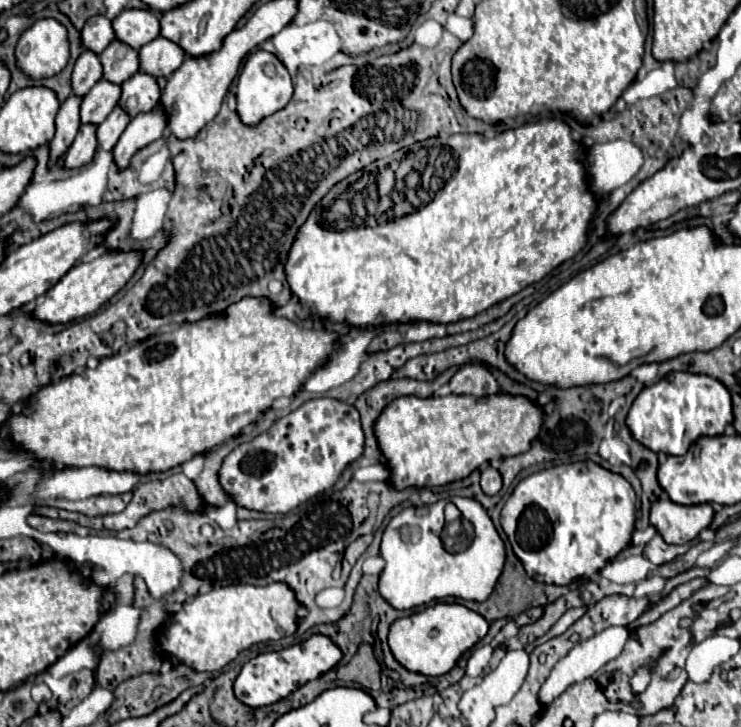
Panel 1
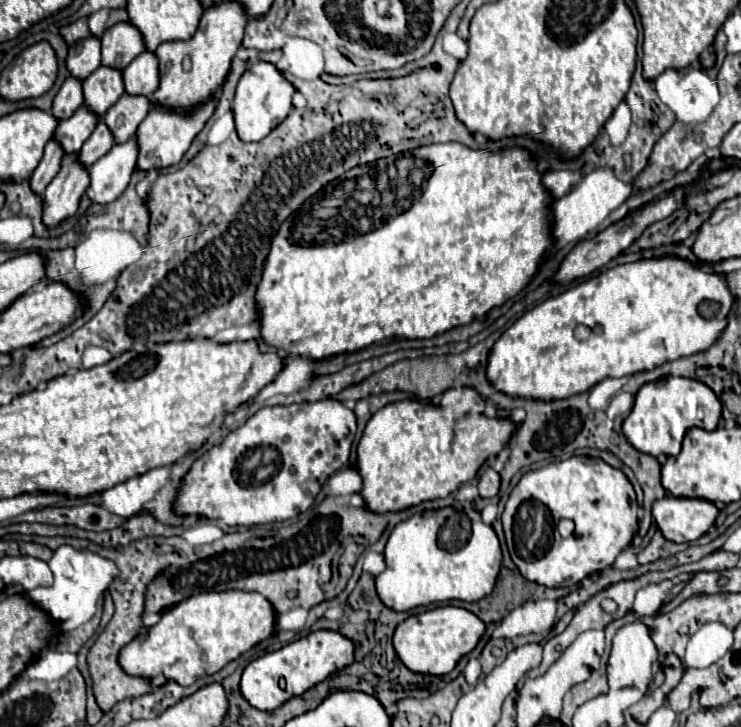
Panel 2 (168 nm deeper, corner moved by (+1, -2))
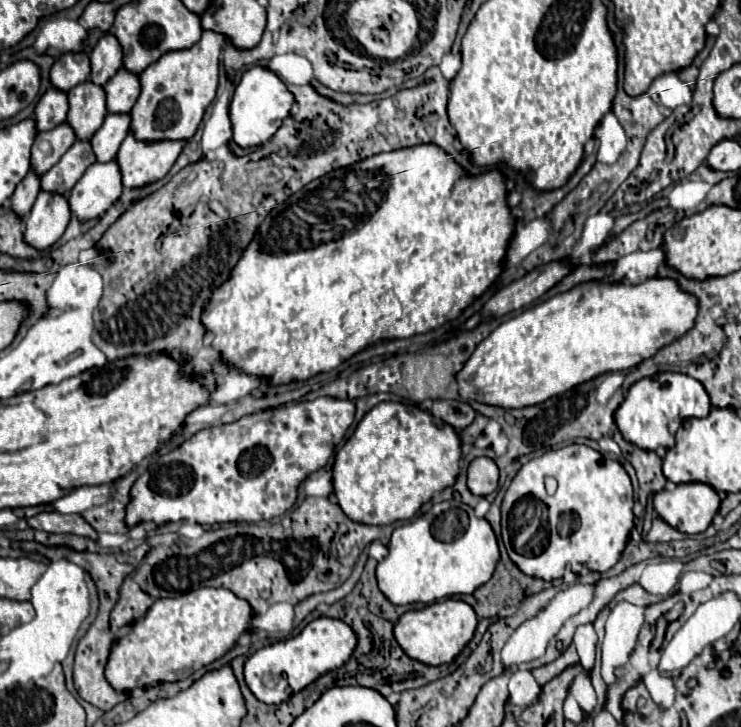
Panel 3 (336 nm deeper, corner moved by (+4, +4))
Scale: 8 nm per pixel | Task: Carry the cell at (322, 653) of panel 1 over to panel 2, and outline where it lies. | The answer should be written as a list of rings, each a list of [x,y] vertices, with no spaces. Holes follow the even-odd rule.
[[[319,629],[319,631],[309,633],[307,637],[301,637],[293,643],[281,647],[279,651],[267,653],[267,655],[251,661],[243,671],[239,689],[241,689],[241,695],[245,697],[245,701],[249,705],[253,705],[255,709],[275,711],[291,697],[305,693],[313,685],[327,679],[331,673],[335,673],[351,663],[353,663],[353,643],[337,631]]]

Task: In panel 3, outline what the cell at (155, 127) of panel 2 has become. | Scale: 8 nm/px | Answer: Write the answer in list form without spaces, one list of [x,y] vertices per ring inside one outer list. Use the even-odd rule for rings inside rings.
[[[128,133],[116,153],[122,185],[126,189],[136,189],[160,181],[178,159],[182,145],[184,141],[144,143],[136,141],[134,135]]]

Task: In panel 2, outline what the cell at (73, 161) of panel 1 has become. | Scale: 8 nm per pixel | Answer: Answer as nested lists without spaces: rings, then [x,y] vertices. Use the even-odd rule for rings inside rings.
[[[65,155],[61,161],[61,171],[47,185],[43,193],[45,225],[57,225],[59,221],[75,215],[79,199],[89,187],[89,171],[77,159],[77,155]]]

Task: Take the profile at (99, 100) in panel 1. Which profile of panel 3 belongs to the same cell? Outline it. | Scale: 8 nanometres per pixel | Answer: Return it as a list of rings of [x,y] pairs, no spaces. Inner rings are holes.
[[[62,123],[46,133],[38,133],[34,139],[34,145],[32,145],[30,169],[36,175],[50,171],[60,161],[60,157],[70,149],[70,145],[74,141],[76,139],[74,139],[74,133],[68,127],[68,123]]]

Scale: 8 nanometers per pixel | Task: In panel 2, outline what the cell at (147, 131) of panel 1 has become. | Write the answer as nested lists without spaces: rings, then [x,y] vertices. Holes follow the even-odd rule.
[[[133,137],[125,143],[115,143],[107,155],[89,167],[91,189],[95,193],[93,201],[101,205],[115,201],[129,185],[135,165],[137,143],[133,143]]]

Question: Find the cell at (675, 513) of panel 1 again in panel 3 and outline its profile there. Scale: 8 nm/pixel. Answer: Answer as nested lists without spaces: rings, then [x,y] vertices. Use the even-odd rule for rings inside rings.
[[[682,483],[674,491],[662,489],[654,497],[654,509],[674,529],[696,535],[706,531],[718,513],[720,497],[710,485]]]

